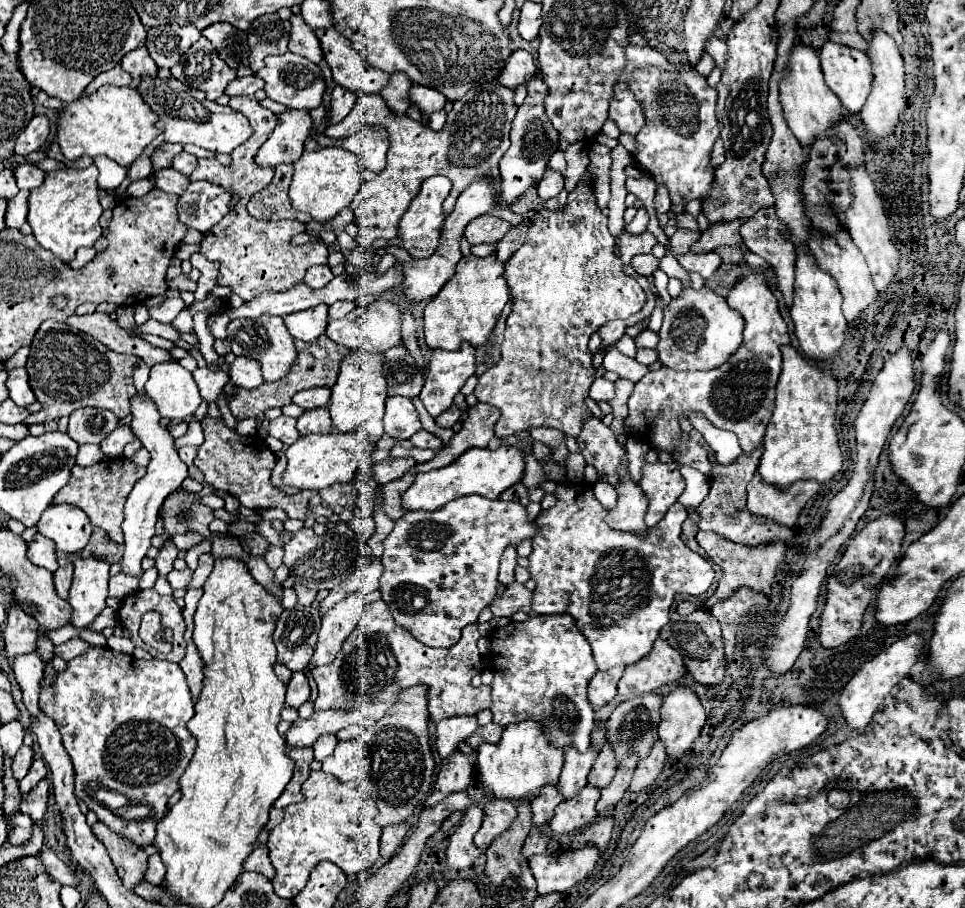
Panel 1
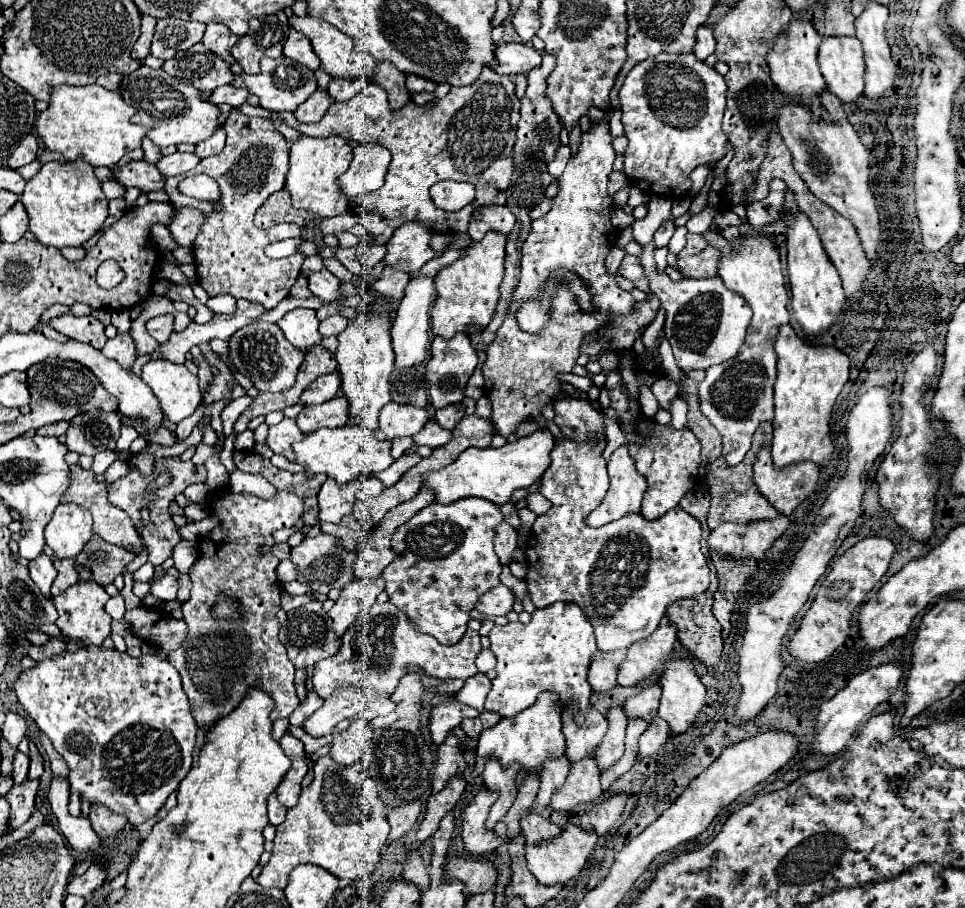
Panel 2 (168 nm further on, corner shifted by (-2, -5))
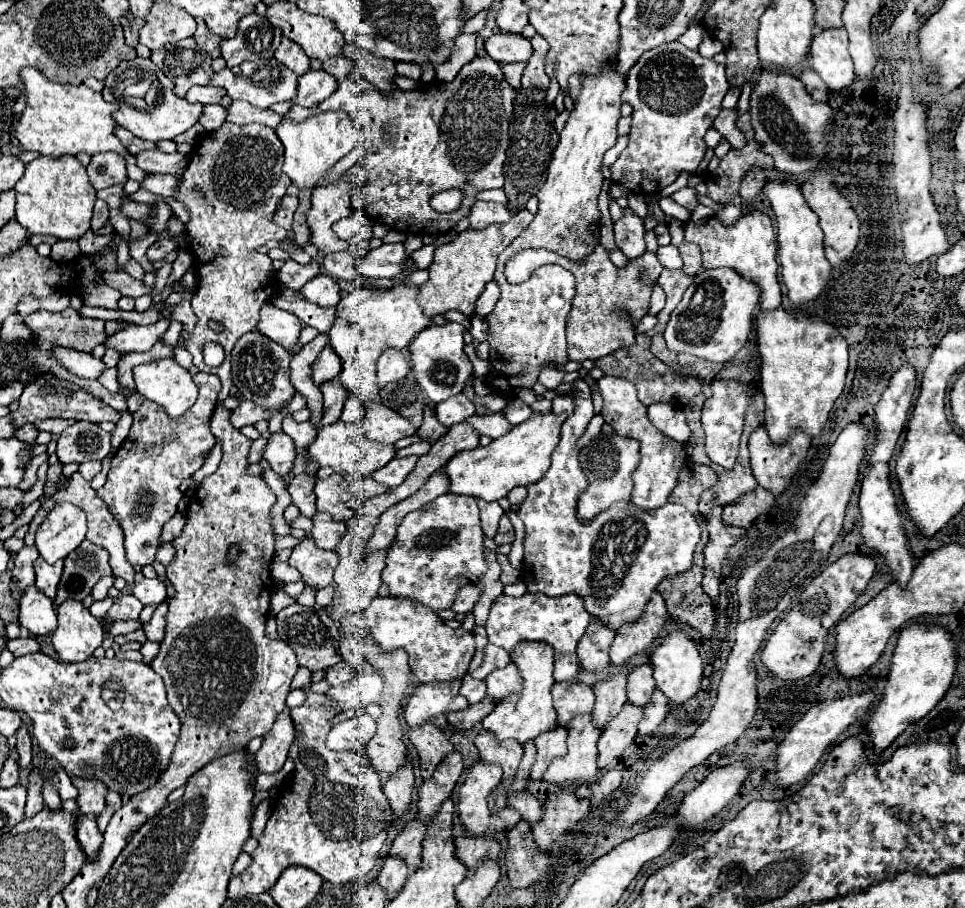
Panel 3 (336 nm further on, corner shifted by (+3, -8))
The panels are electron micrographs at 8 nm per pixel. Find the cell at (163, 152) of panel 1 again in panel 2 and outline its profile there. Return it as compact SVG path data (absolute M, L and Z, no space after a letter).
M148 137L142 141L142 149L144 149L144 161L146 163L156 163L156 159L162 159L164 155L172 155L176 151L176 147L166 147L166 149L160 149L156 147Z

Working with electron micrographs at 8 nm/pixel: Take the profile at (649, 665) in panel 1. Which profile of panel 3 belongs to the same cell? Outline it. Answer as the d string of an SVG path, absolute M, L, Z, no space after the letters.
M655 590L655 594L651 596L651 602L647 602L647 606L643 608L643 618L615 632L615 638L609 650L611 664L615 668L621 668L627 658L651 648L651 644L659 640L659 634L665 624L665 616L667 616L665 602L661 594Z

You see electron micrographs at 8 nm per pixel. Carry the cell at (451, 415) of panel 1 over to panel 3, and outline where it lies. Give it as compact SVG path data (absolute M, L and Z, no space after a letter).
M457 394L445 402L439 402L435 406L435 414L437 414L437 420L443 424L443 426L453 426L453 424L459 424L463 422L465 418L473 416L475 414L475 404L465 396L465 394Z

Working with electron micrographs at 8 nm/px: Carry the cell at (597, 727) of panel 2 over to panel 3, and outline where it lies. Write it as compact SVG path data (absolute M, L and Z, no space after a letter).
M555 682L551 688L553 704L563 726L569 726L571 718L577 714L591 714L593 712L593 688L585 682Z

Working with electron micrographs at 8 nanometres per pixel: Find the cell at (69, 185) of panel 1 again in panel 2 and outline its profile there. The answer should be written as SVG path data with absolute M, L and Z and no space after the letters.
M84 159L42 165L38 175L28 181L20 201L30 217L30 231L42 245L54 249L82 247L108 217L108 199L102 193L100 181L94 177L94 167Z

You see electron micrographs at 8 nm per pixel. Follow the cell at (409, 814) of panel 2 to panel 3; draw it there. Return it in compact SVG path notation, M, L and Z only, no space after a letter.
M407 758L407 762L399 766L395 774L387 776L383 786L383 792L389 798L395 816L401 816L407 812L407 804L411 802L411 790L413 790L413 766Z

